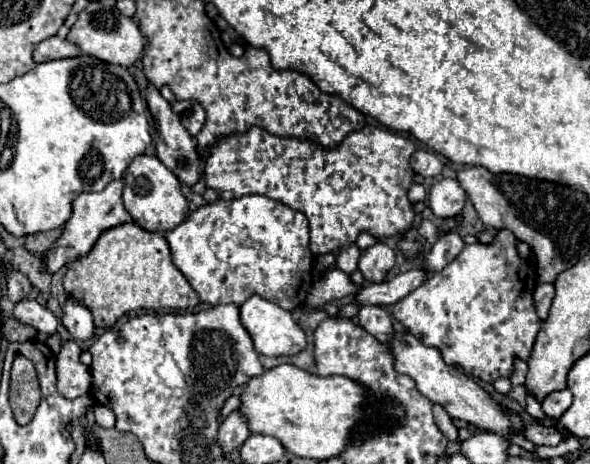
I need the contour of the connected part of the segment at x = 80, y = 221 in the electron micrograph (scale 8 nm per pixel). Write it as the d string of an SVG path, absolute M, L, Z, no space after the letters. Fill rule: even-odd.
M112 180L102 192L78 196L74 200L74 212L72 212L70 220L66 222L64 234L46 250L46 270L50 274L54 274L64 264L70 264L72 260L76 260L80 256L86 256L94 248L94 244L102 232L106 232L114 226L126 224L126 222L132 222L132 216L126 212L124 204L122 204L122 180Z

